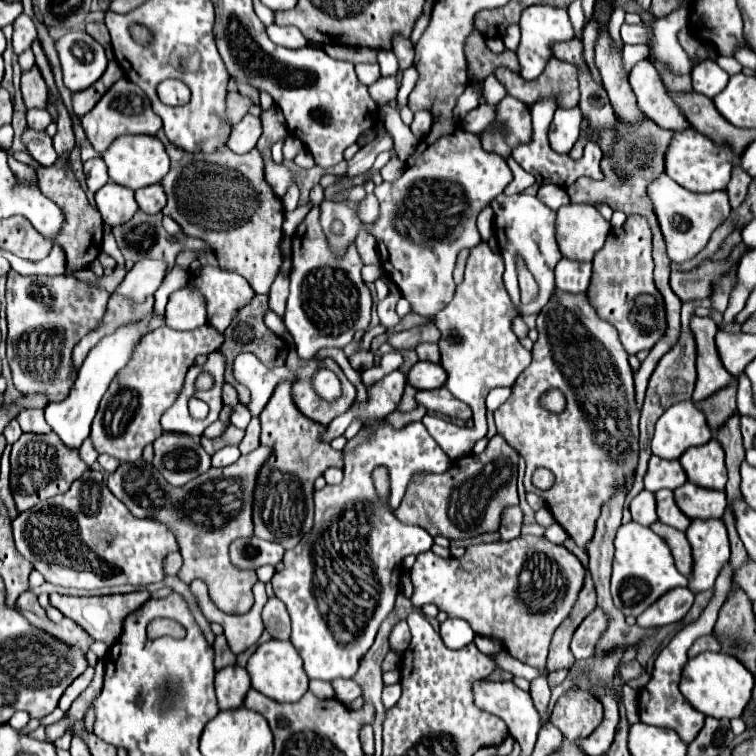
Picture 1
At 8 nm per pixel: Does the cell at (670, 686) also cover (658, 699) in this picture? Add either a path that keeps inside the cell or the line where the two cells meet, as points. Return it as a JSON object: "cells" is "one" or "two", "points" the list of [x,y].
{"cells":"one","points":[[659,688]]}

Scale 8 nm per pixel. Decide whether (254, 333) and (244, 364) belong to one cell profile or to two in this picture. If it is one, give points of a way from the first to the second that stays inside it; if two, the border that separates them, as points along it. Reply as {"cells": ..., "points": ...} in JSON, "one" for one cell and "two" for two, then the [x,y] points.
{"cells":"two","points":[[250,391],[234,378],[233,363],[236,356],[249,352],[251,355],[256,355],[264,366],[272,369]]}

